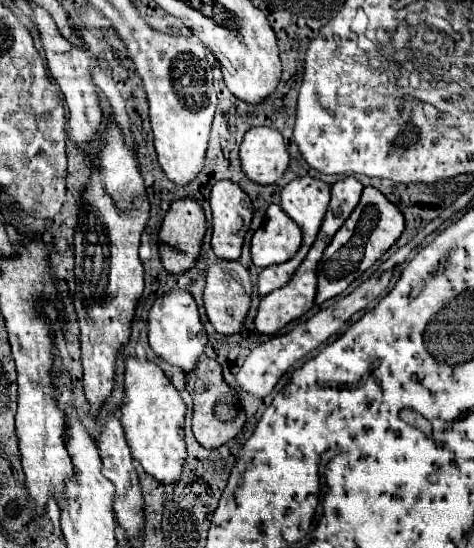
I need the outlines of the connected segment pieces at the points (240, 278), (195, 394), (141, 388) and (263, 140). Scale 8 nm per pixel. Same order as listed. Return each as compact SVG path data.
M219 261L207 269L207 283L203 293L203 305L207 317L217 333L237 335L243 329L249 305L251 305L251 279L247 269L239 261Z
M203 357L199 361L199 367L193 371L193 385L189 389L191 389L191 397L193 397L193 435L205 449L217 449L217 447L225 445L229 439L233 439L243 429L243 425L247 421L245 413L239 413L239 417L229 423L221 423L213 415L213 407L215 407L217 399L223 395L233 395L233 389L225 383L225 379L221 375L221 365L217 361Z
M129 357L125 369L125 397L121 405L121 425L131 455L155 481L163 485L177 485L185 469L187 449L183 441L185 403L179 391L171 385L165 373L147 359Z
M253 127L245 133L239 149L243 173L259 185L275 183L289 165L283 137L271 127Z

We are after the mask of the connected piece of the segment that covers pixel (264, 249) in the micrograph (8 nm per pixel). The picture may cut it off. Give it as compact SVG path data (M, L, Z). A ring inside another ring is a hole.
M279 205L267 209L263 227L251 241L251 259L257 267L269 267L289 261L301 247L301 229L287 217Z

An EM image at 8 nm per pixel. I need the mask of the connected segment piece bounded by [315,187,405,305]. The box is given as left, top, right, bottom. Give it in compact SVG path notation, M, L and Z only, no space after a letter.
M365 187L361 201L349 215L349 219L343 223L343 227L335 233L333 241L323 253L323 259L319 263L317 271L317 297L315 303L321 305L323 301L343 293L361 273L365 273L381 255L401 237L405 229L405 217L399 207L395 207L387 197L375 189L375 187Z

